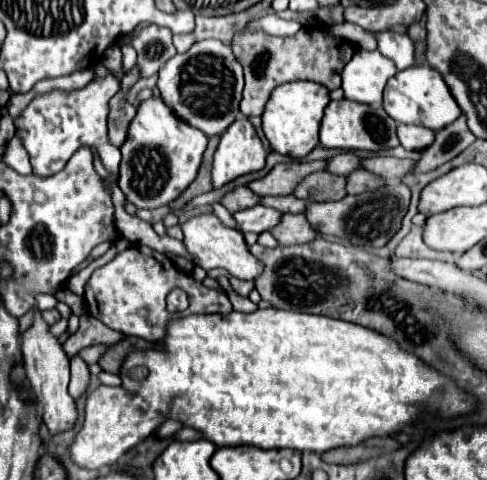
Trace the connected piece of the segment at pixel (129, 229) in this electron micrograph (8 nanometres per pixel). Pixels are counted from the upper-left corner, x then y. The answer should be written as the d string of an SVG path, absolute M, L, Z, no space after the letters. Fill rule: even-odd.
M98 155L94 157L94 169L98 171L100 177L110 179L112 201L114 201L114 205L116 205L116 227L118 227L118 233L120 233L124 239L128 239L130 243L148 245L148 247L152 247L152 249L156 249L156 251L160 251L160 253L172 253L172 255L182 255L182 257L186 255L186 259L190 259L182 243L178 243L178 241L174 241L174 239L170 239L170 237L166 237L166 235L164 235L164 237L156 235L150 223L146 223L146 221L142 221L142 219L138 219L138 217L134 217L134 215L128 215L128 213L124 211L124 193L120 191L120 187L118 187L118 183L116 183L116 179L112 177L112 173L102 165L102 161L98 159Z

